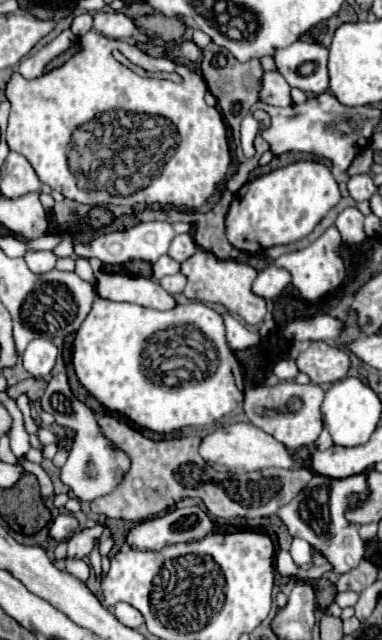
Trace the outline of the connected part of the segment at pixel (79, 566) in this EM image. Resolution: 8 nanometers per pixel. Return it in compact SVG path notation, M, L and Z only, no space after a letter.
M65 559L65 567L67 567L67 571L71 571L71 575L75 575L77 579L81 579L81 581L87 581L87 579L89 579L91 569L89 569L89 565L87 565L85 561Z

